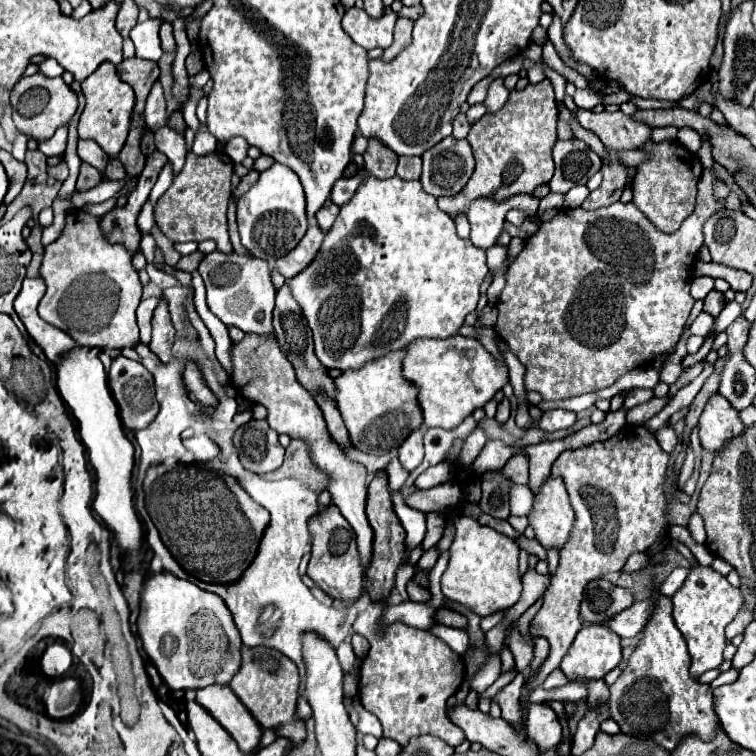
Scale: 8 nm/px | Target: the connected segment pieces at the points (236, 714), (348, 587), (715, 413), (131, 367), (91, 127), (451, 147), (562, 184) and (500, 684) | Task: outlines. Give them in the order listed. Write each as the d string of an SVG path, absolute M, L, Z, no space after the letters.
M212 684L208 688L194 690L194 700L222 724L222 728L238 742L244 754L250 754L258 746L262 728L260 724L256 724L244 704L236 700L236 694L230 686Z
M332 504L322 514L310 520L310 534L312 534L312 558L308 564L306 574L332 598L340 602L356 602L362 596L362 574L364 566L360 562L358 546L356 546L356 534L352 532L352 526L346 522L346 518L340 514L340 510Z
M712 394L702 416L700 416L700 442L702 446L716 454L724 450L728 440L740 436L746 430L738 412L720 394Z
M124 356L114 358L108 372L108 386L118 404L122 424L128 430L146 428L146 420L152 424L158 414L158 400L154 394L152 374L140 362Z
M104 62L104 64L100 64L100 68L96 68L96 72L92 72L92 76L88 76L82 82L82 94L86 98L86 106L84 106L84 112L80 114L78 136L92 138L96 144L100 144L100 148L108 156L118 156L126 142L128 130L130 130L130 116L132 116L132 108L134 108L134 90L120 80L114 64Z
M444 138L422 154L422 186L432 196L456 196L474 172L474 156L468 140Z
M578 138L558 140L552 148L554 156L554 176L548 182L550 192L566 194L576 184L586 184L586 180L600 170L600 156L590 150L590 146Z
M516 670L502 674L502 676L500 676L500 678L498 678L498 680L496 680L496 682L494 682L494 684L492 684L488 690L486 690L486 692L482 692L482 694L480 694L480 698L488 698L488 700L490 700L490 698L492 698L496 692L500 692L500 690L502 690L506 684L510 684L510 682L514 680L514 676L516 676Z

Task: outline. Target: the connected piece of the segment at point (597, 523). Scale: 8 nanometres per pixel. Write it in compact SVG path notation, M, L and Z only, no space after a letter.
M626 424L608 440L566 450L556 458L550 478L564 480L576 524L566 548L560 552L560 566L544 592L544 604L528 626L532 638L544 636L550 642L548 658L526 678L528 688L540 686L560 666L574 636L582 628L580 598L584 598L586 584L608 572L620 572L630 554L646 552L660 538L668 536L670 520L666 516L668 502L664 492L668 458L654 432L636 424Z

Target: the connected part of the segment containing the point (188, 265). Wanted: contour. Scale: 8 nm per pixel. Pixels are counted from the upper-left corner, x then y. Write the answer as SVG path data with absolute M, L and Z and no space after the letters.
M198 251L190 255L184 256L179 260L178 264L176 265L176 268L192 273L194 270L197 269L198 264L201 262L204 256L205 254L202 254Z

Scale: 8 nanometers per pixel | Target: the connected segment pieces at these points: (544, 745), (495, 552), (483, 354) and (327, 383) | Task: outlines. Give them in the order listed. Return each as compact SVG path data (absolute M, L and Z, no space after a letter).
M532 704L528 708L526 736L532 740L532 744L536 744L540 754L556 748L562 740L562 726L554 710L544 704Z
M458 514L457 518L454 515L452 523L454 540L450 546L448 568L442 574L442 594L448 600L468 606L480 616L514 606L522 592L518 572L518 544L490 526L480 526L478 520L467 515Z
M450 336L448 340L414 340L404 350L402 376L418 388L418 404L428 428L456 428L468 414L492 400L508 382L508 368L498 366L476 338Z
M284 284L282 288L278 288L276 292L276 306L274 306L274 330L276 330L276 340L280 350L284 352L284 356L294 364L296 368L296 376L298 382L308 390L308 392L318 392L324 390L330 396L334 396L334 380L328 376L326 368L316 360L314 356L314 342L312 342L312 330L308 328L308 322L304 320L302 308L298 306L298 302L292 298L292 292L288 288L288 284Z

